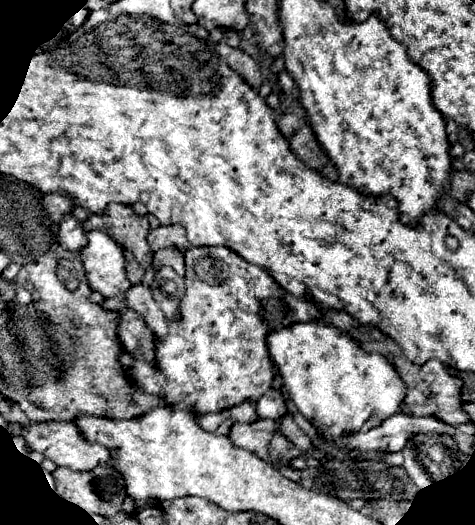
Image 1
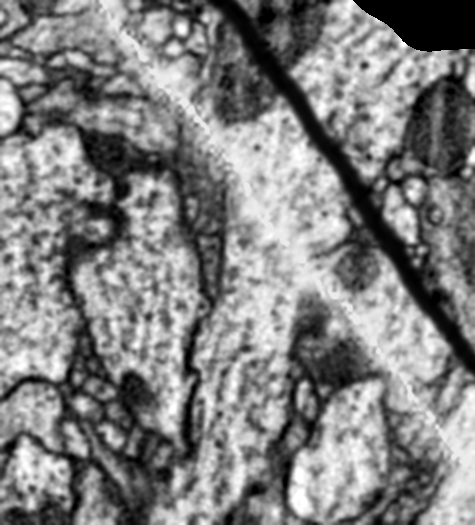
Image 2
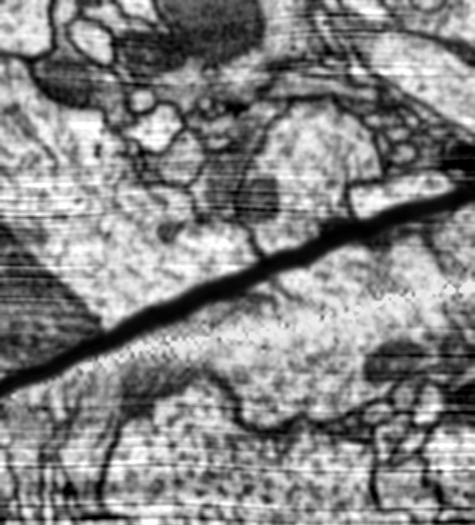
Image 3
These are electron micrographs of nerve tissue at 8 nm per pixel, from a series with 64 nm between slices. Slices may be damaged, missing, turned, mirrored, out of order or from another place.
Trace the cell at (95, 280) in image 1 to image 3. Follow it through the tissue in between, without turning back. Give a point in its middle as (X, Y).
(155, 132)

